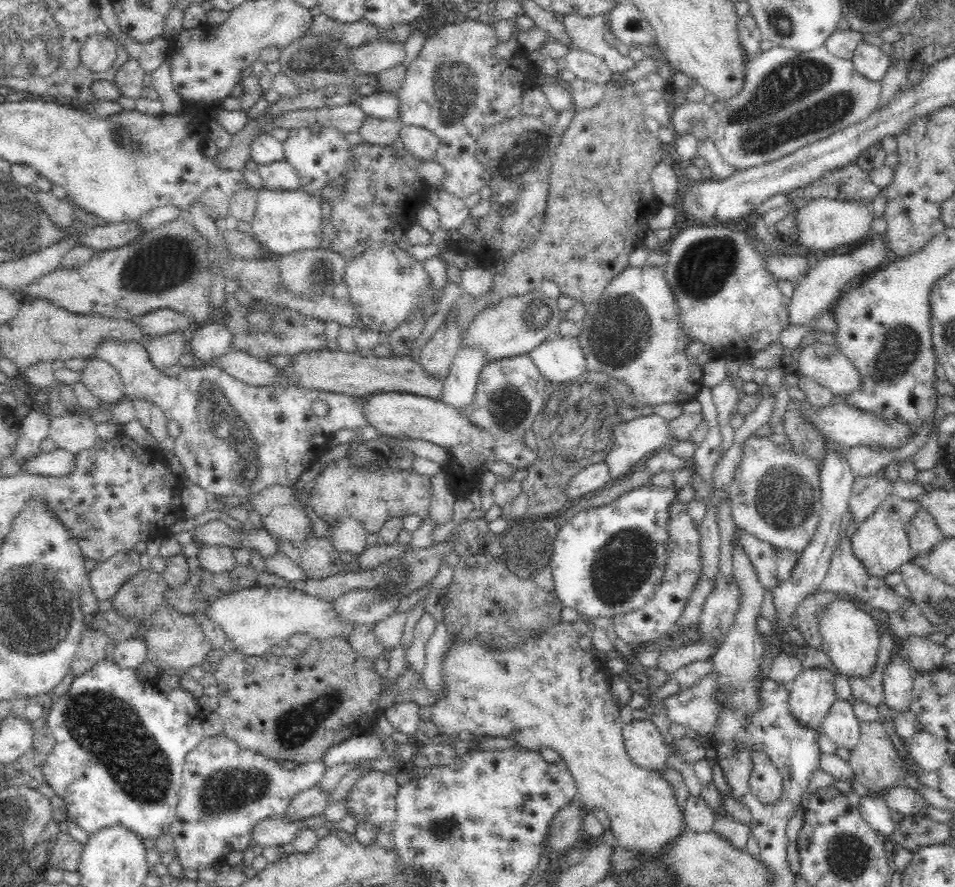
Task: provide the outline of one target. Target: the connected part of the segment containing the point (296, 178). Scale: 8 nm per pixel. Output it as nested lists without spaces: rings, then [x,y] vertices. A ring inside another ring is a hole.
[[[285,159],[271,164],[258,165],[257,170],[264,180],[264,188],[284,191],[303,188],[302,178],[299,176],[298,170]]]

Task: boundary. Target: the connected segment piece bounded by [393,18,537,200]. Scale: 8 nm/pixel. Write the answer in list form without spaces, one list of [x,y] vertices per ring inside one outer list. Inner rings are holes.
[[[466,18],[459,23],[444,25],[431,38],[425,40],[420,52],[406,67],[402,88],[393,91],[400,99],[401,112],[398,121],[407,126],[428,128],[438,136],[439,148],[435,160],[446,171],[442,190],[462,200],[479,194],[491,180],[489,170],[480,164],[476,157],[477,141],[481,134],[504,120],[514,119],[523,114],[522,98],[534,85],[537,75],[535,64],[529,60],[526,50],[519,49],[508,58],[496,57],[494,52],[500,43],[502,40],[498,37],[496,28],[492,23],[486,23],[484,18]]]

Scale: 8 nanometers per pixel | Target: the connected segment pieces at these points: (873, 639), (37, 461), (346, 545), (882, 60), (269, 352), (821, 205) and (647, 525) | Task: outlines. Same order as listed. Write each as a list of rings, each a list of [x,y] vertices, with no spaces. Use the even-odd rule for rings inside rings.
[[[845,596],[829,605],[821,616],[821,649],[828,655],[837,674],[849,680],[867,680],[875,672],[881,648],[881,634],[876,620],[864,610],[856,608],[854,600]]]
[[[56,448],[53,451],[40,451],[21,460],[20,471],[38,476],[64,476],[76,464],[76,454]]]
[[[348,518],[346,522],[338,522],[330,527],[333,534],[333,547],[336,551],[348,552],[352,556],[364,552],[367,532],[359,522]]]
[[[862,39],[854,50],[853,63],[858,72],[866,75],[868,79],[882,79],[890,60],[880,46],[873,45]]]
[[[229,294],[224,299],[219,317],[230,331],[232,349],[247,352],[257,359],[270,358],[270,356],[278,354],[296,357],[298,354],[316,352],[316,350],[320,351],[327,348],[326,336],[324,335],[326,323],[314,318],[306,318],[295,310],[279,307],[275,304],[270,305],[258,299],[251,298],[249,303],[241,304],[234,297],[234,294]],[[254,310],[261,310],[263,314],[267,314],[271,318],[267,329],[254,327],[246,319],[246,316]]]
[[[819,199],[808,205],[799,205],[798,209],[799,213],[794,218],[801,230],[799,242],[805,252],[831,253],[838,246],[861,244],[867,239],[872,222],[877,219],[866,200]]]
[[[646,484],[625,492],[616,500],[610,502],[610,504],[586,508],[582,512],[576,513],[576,516],[572,516],[568,522],[565,522],[560,530],[558,530],[558,534],[556,534],[553,555],[549,562],[552,575],[554,575],[554,593],[558,596],[558,600],[562,606],[568,607],[571,611],[576,611],[581,620],[589,621],[589,619],[614,617],[618,614],[630,613],[642,609],[650,600],[653,600],[660,586],[660,582],[664,578],[666,564],[668,564],[668,542],[670,542],[670,531],[668,528],[670,520],[669,508],[672,500],[674,500],[674,496],[676,496],[676,492],[674,491],[673,485],[670,487],[661,487],[654,484]]]

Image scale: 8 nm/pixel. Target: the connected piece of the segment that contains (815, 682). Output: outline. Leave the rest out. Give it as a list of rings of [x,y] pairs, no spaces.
[[[806,668],[790,684],[790,709],[802,723],[819,730],[836,698],[836,676],[832,670]]]

